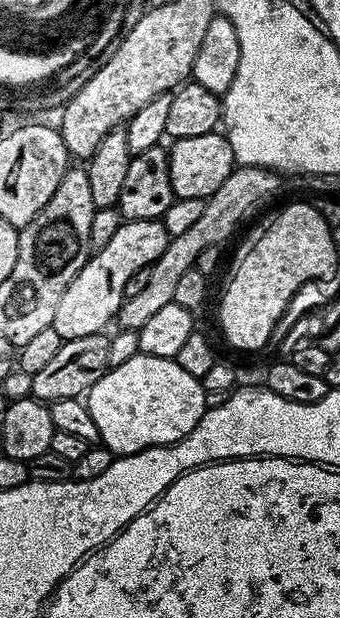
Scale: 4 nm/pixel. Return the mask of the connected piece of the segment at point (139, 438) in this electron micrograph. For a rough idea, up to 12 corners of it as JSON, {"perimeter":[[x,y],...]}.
{"perimeter":[[141,353],[84,396],[115,457],[178,443],[208,410],[177,359]]}

